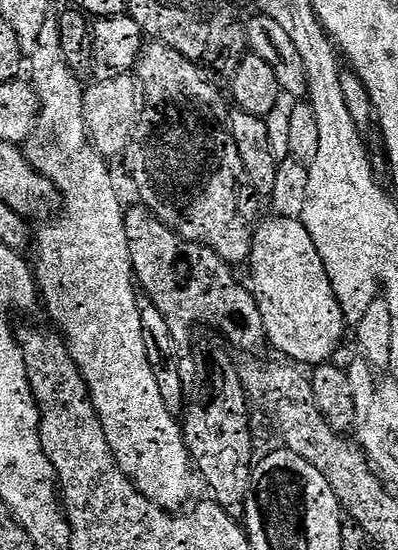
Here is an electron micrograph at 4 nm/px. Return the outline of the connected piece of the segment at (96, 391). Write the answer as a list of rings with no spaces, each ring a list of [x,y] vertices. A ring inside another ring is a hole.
[[[53,19],[46,20],[42,25],[42,30],[39,31],[37,37],[32,42],[33,58],[28,58],[27,69],[33,72],[31,76],[31,84],[37,91],[37,100],[39,102],[39,112],[37,114],[37,123],[33,128],[33,133],[23,142],[23,152],[29,164],[33,166],[37,172],[42,173],[46,179],[56,187],[60,200],[63,202],[63,213],[65,209],[65,218],[62,221],[58,219],[50,220],[41,230],[36,230],[35,245],[37,241],[37,265],[35,261],[35,280],[39,290],[40,300],[45,301],[45,305],[49,308],[49,313],[53,316],[53,321],[56,328],[59,330],[62,337],[65,339],[66,345],[69,346],[69,354],[71,359],[79,367],[79,371],[85,380],[85,386],[89,388],[89,397],[93,401],[95,411],[101,420],[103,427],[103,435],[107,439],[107,443],[111,447],[113,457],[117,460],[117,465],[129,477],[129,482],[135,486],[138,491],[143,494],[151,503],[155,503],[166,511],[181,511],[185,504],[193,497],[193,492],[199,485],[198,478],[195,476],[194,462],[191,460],[189,451],[184,443],[184,435],[182,426],[179,424],[178,418],[171,412],[167,411],[167,403],[163,403],[163,395],[159,395],[159,383],[155,383],[155,371],[151,371],[151,363],[147,359],[147,347],[143,347],[143,323],[141,322],[141,305],[137,301],[137,293],[139,297],[139,289],[135,284],[133,275],[133,264],[131,263],[131,255],[129,254],[129,244],[127,243],[127,231],[125,230],[125,209],[121,201],[117,198],[117,189],[113,186],[113,177],[109,174],[110,162],[105,157],[101,156],[94,149],[89,133],[85,129],[84,123],[84,99],[86,90],[83,85],[77,82],[74,66],[70,65],[65,60],[65,52],[61,47],[59,39],[59,31],[57,30],[57,21]]]

